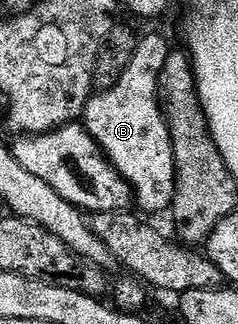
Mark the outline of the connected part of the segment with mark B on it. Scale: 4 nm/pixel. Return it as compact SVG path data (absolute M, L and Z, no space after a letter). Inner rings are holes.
M142 34L135 49L135 57L131 57L131 65L127 65L123 77L119 77L119 81L115 81L113 87L98 90L85 106L83 116L85 130L89 131L93 140L101 146L101 152L109 158L109 164L129 182L136 206L141 206L142 212L168 212L173 206L175 177L177 176L175 153L171 149L171 133L167 129L167 121L163 117L157 96L159 73L163 73L163 65L167 61L170 50L171 44L163 36Z

